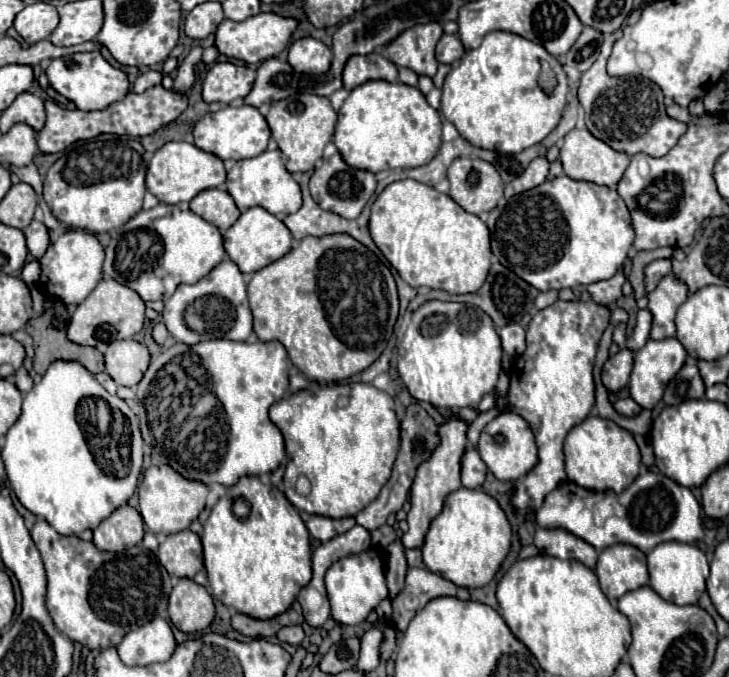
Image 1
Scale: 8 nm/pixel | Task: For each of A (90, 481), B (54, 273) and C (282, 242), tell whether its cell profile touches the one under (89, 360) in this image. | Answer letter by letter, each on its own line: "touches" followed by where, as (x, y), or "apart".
A: touches (68, 360)
B: touches (61, 301)
C: apart

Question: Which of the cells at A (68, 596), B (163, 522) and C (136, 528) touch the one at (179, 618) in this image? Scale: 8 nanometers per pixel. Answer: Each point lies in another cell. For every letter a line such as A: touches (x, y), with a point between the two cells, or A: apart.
A: touches (166, 604)
B: apart
C: apart

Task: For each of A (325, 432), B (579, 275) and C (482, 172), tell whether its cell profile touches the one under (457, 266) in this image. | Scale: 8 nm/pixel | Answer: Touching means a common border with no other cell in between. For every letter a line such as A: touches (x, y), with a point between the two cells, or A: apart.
A: apart
B: touches (489, 237)
C: touches (461, 206)

